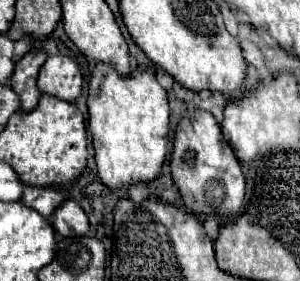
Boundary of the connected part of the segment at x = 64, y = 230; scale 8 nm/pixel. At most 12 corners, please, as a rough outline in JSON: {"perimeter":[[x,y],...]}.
{"perimeter":[[62,202],[50,216],[60,236],[84,236],[88,218],[72,202]]}

